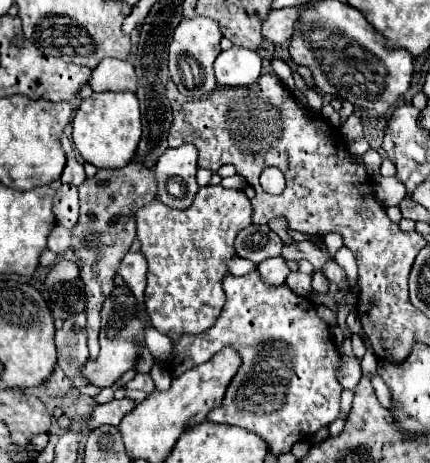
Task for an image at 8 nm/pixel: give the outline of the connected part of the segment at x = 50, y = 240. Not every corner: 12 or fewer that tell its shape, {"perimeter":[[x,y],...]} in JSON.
{"perimeter":[[63,226],[47,236],[47,248],[65,254],[71,248],[71,234]]}

